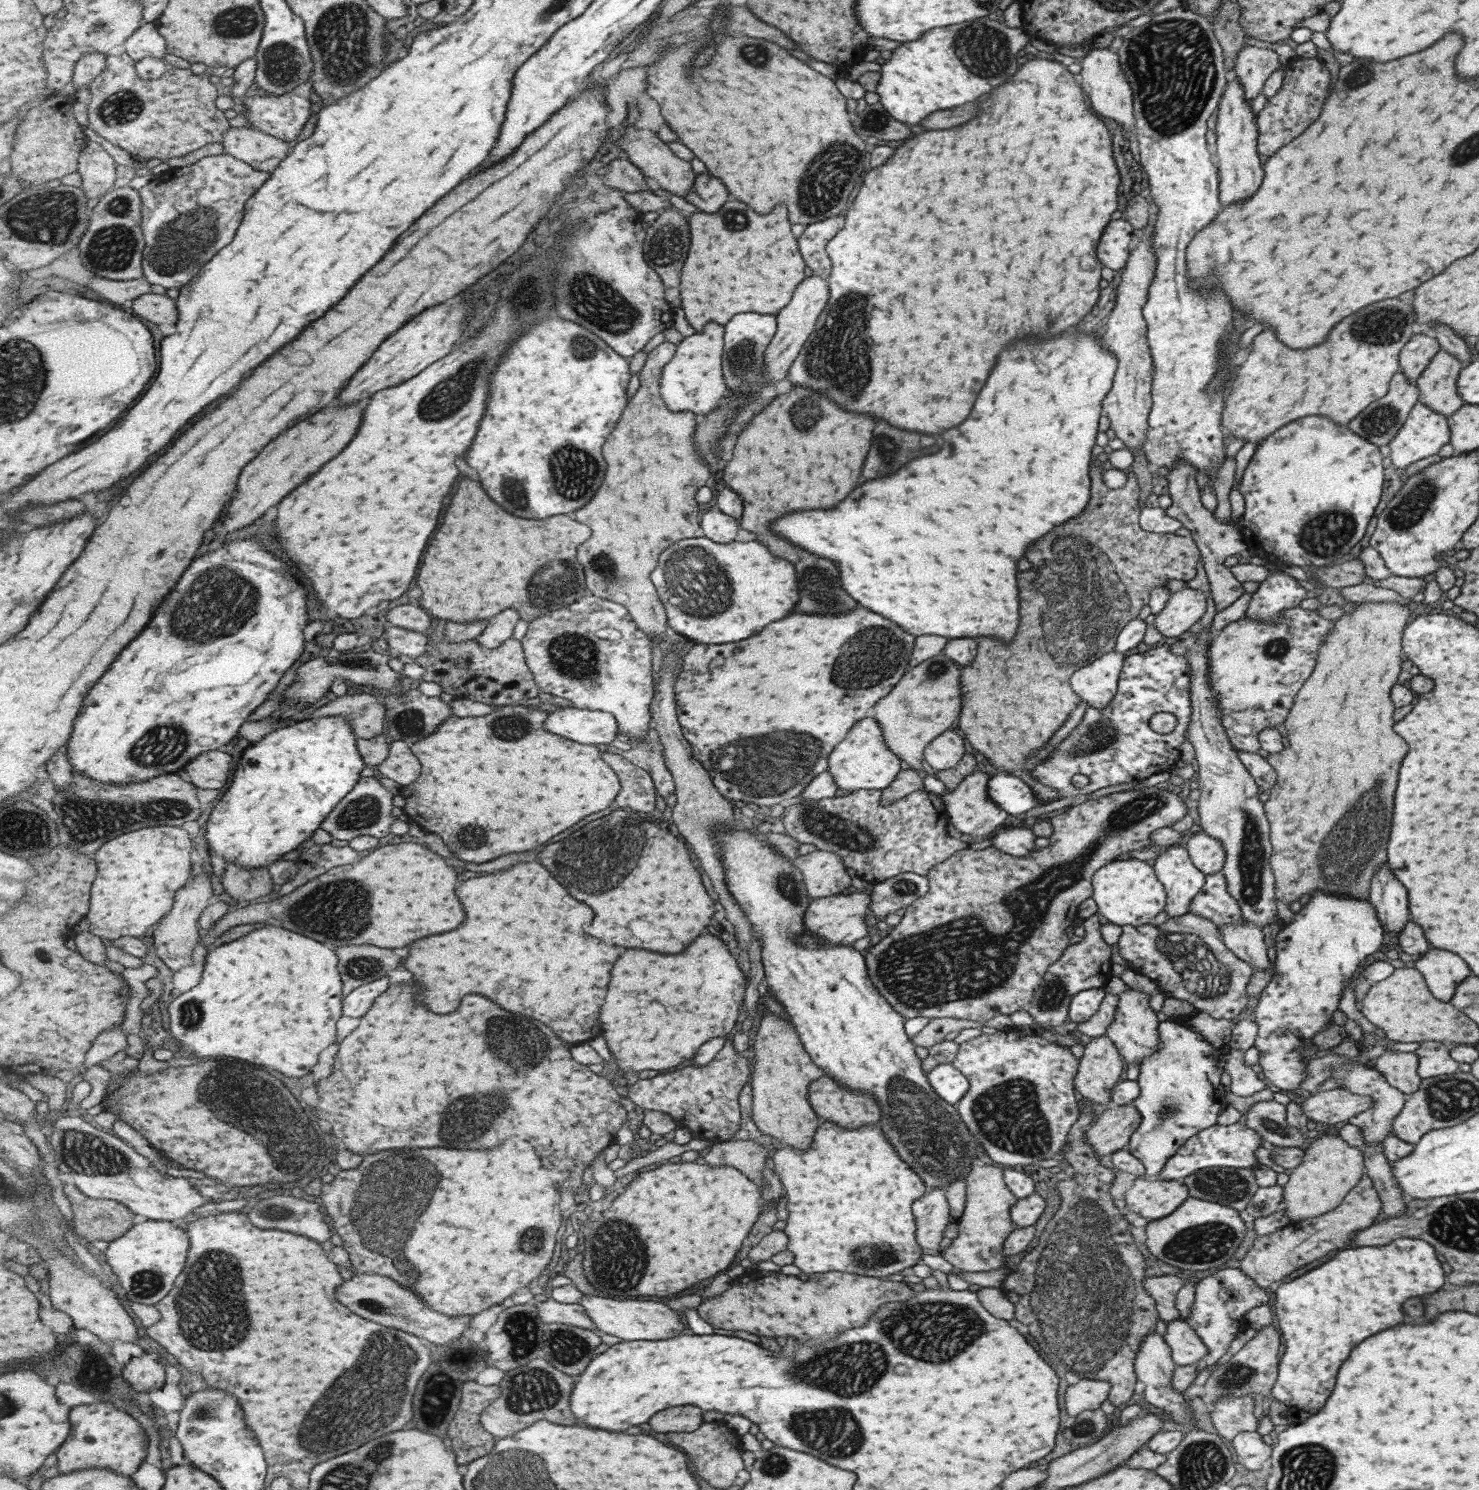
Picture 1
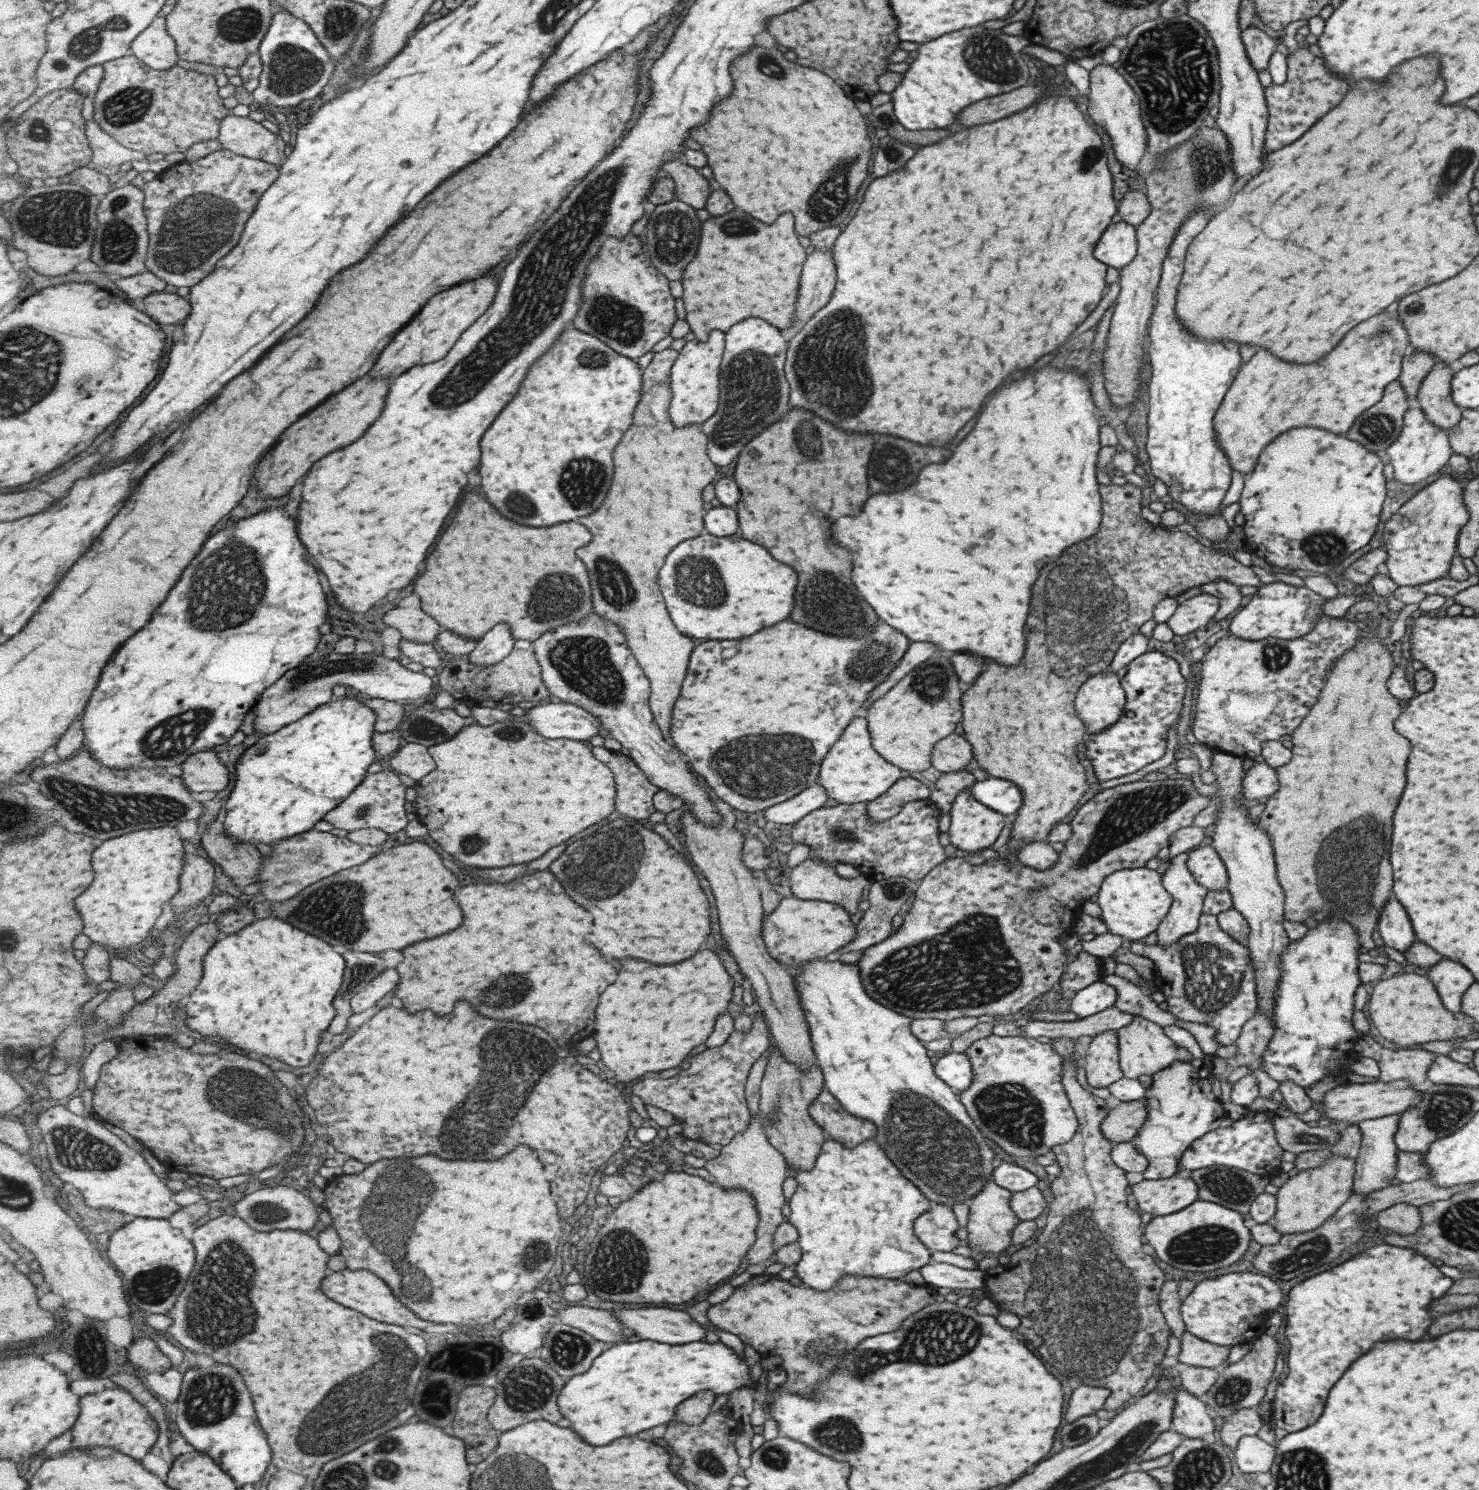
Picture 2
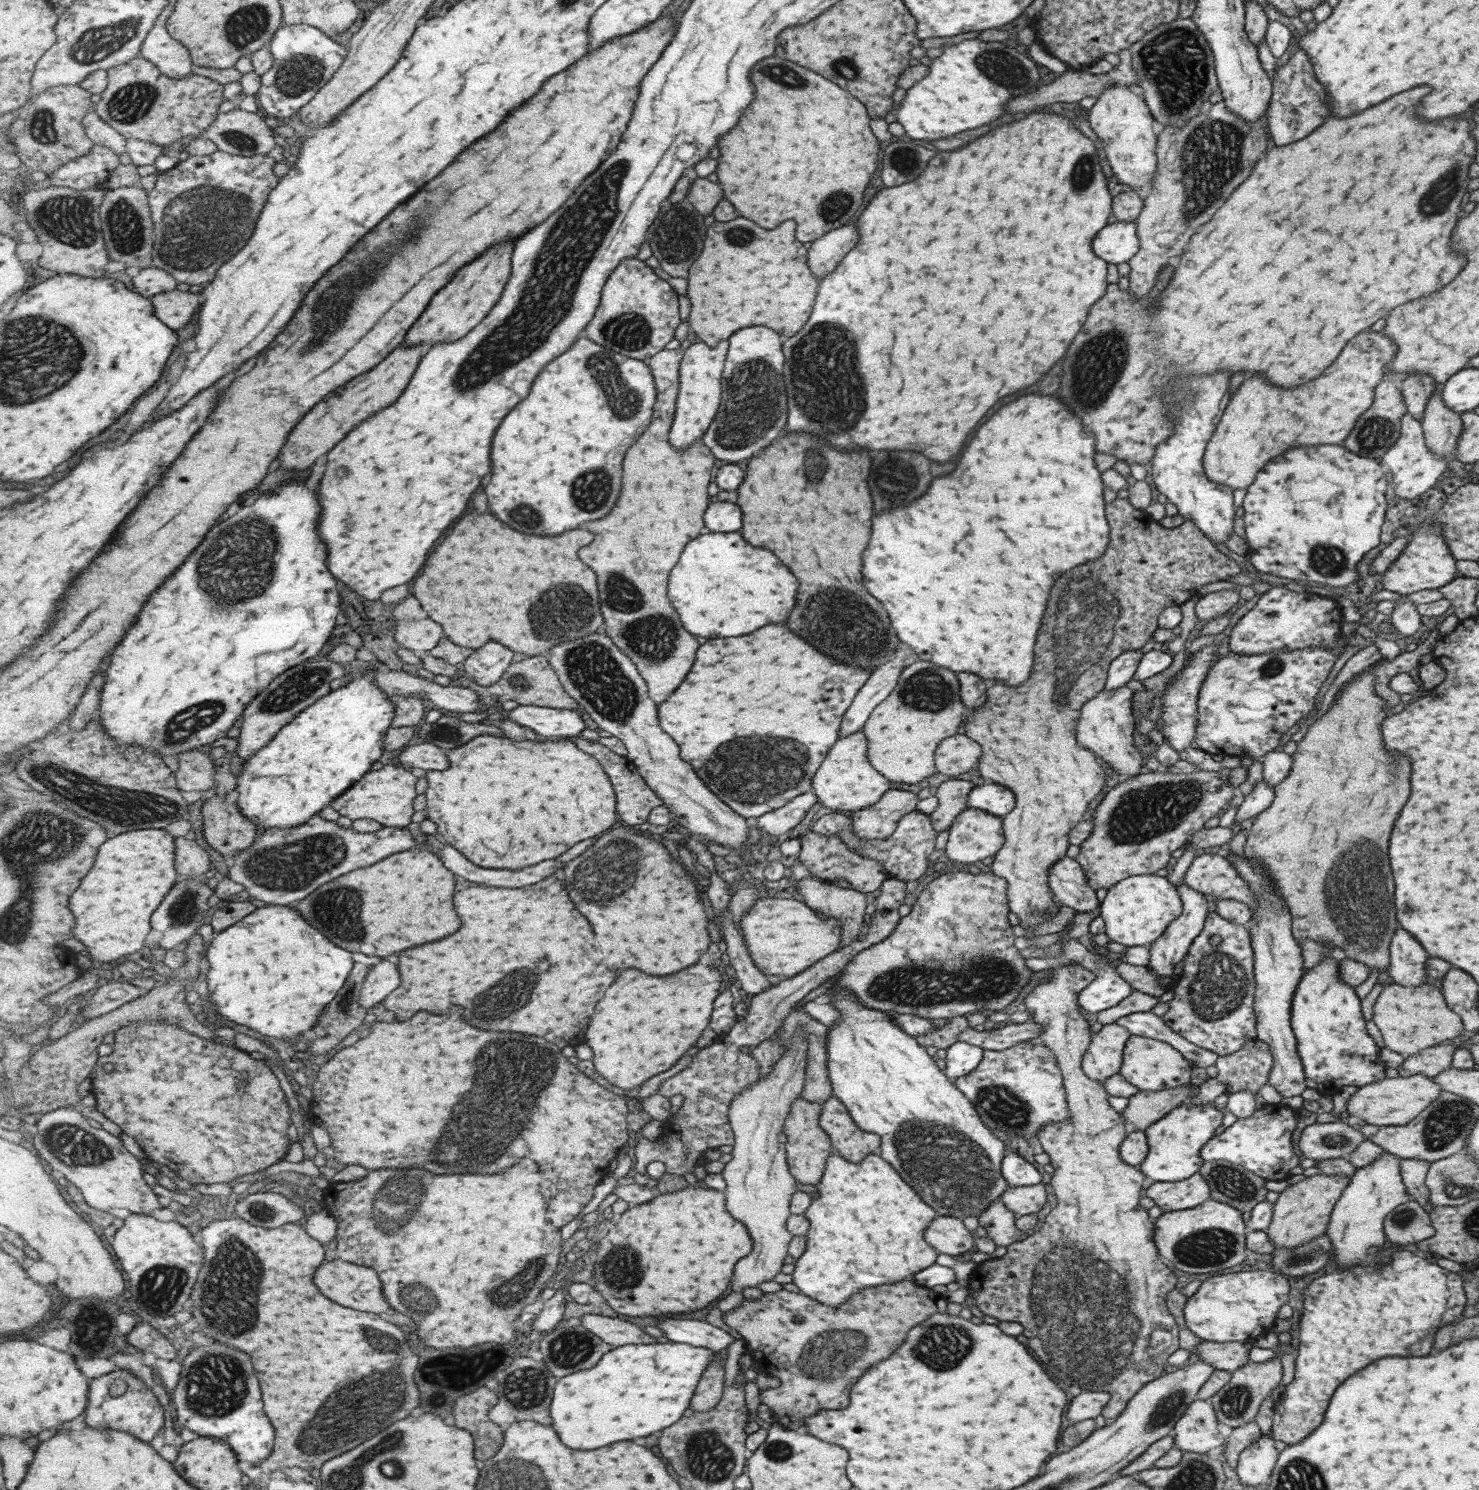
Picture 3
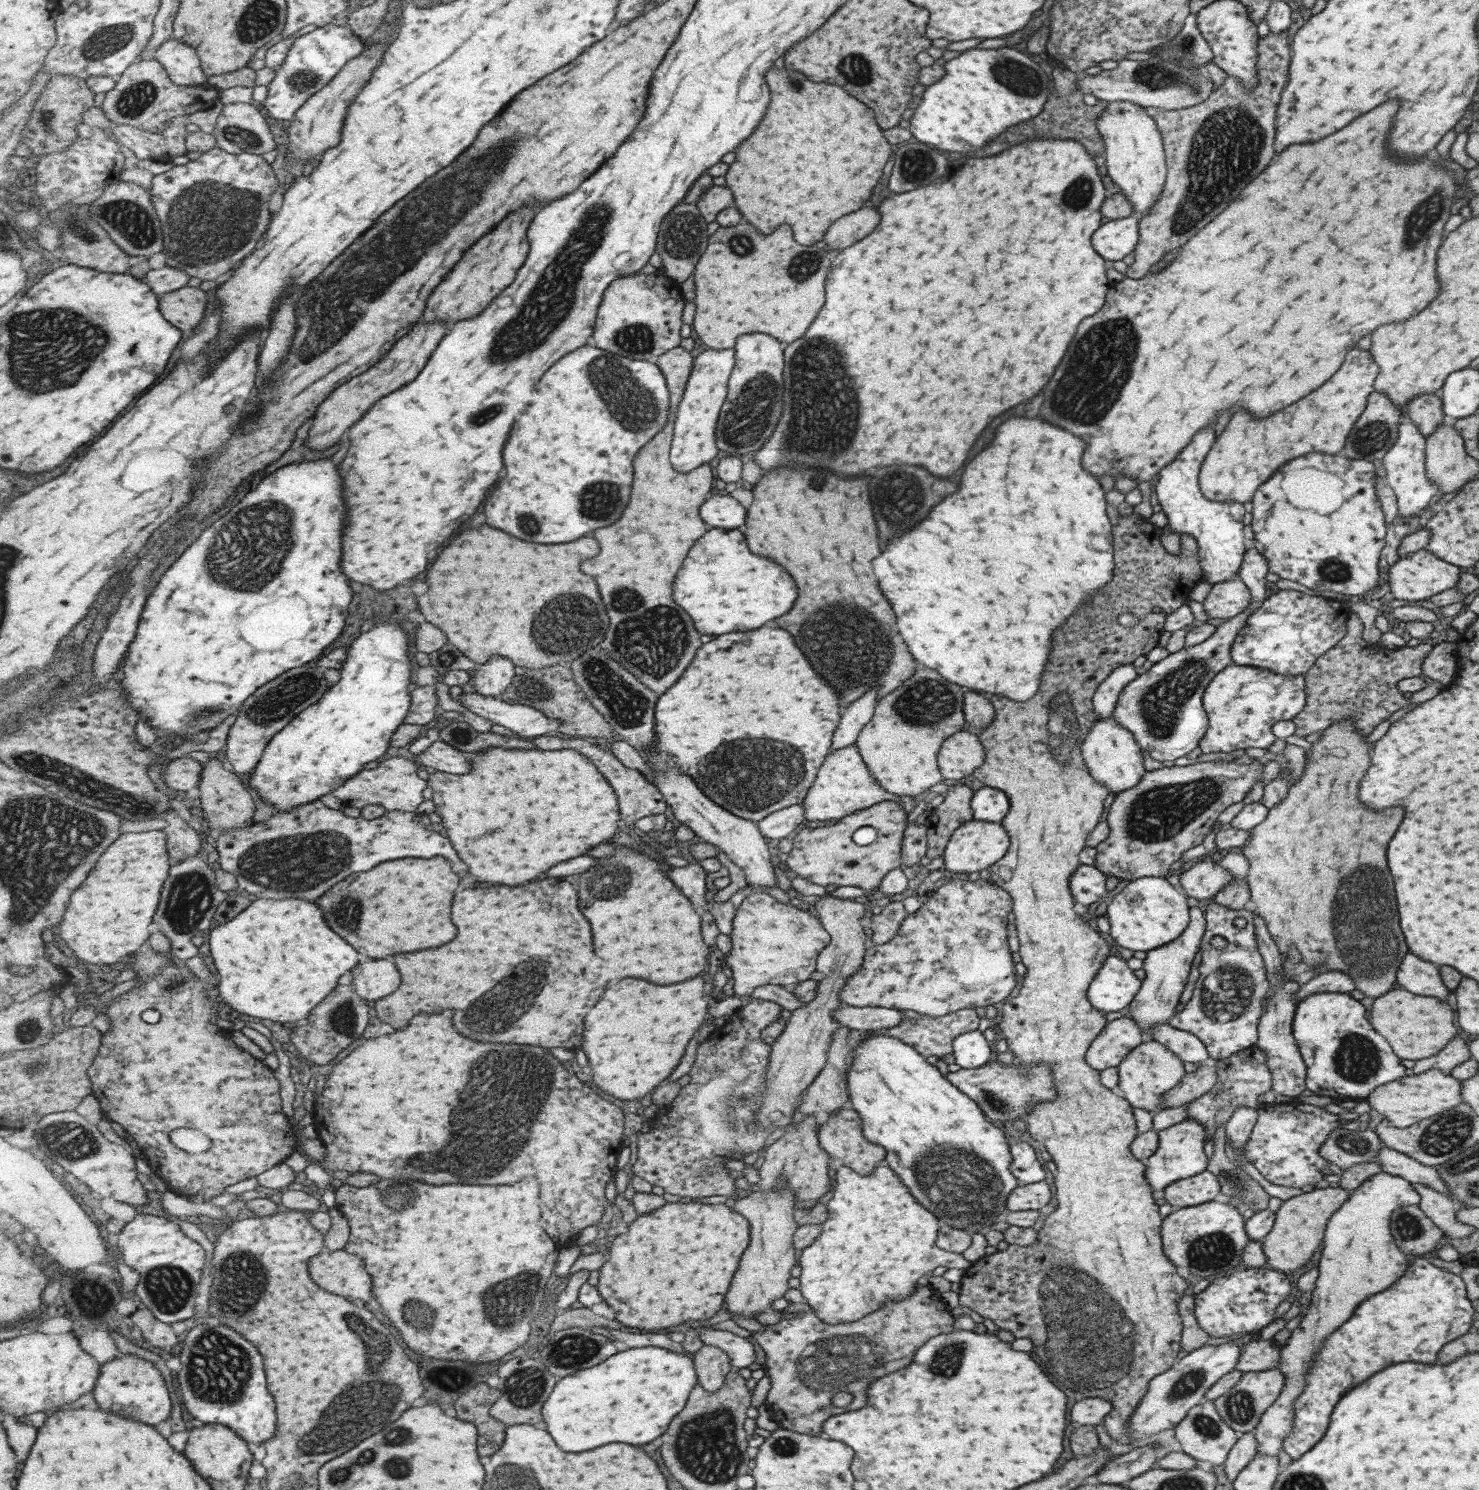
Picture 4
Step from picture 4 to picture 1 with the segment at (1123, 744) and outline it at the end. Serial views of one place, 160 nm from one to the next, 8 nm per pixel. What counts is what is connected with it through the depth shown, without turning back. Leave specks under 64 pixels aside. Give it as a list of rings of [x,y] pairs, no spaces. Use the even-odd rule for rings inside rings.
[[[1115,649],[1099,655],[1071,673],[1070,687],[1089,707],[1106,707],[1115,694],[1123,661],[1123,653]]]

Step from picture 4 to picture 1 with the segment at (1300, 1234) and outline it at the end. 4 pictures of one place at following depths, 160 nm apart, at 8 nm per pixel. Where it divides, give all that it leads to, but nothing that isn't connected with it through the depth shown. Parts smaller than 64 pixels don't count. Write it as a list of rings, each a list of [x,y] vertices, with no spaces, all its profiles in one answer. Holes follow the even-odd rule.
[[[1319,1134],[1303,1149],[1302,1162],[1290,1169],[1288,1180],[1282,1186],[1282,1202],[1286,1204],[1284,1215],[1289,1223],[1295,1224],[1335,1208],[1364,1174],[1360,1148],[1348,1145],[1339,1135]]]

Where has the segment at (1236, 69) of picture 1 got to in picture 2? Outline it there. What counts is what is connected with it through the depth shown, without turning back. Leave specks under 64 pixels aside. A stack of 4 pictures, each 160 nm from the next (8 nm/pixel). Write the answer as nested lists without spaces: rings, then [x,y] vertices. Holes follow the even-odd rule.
[[[1248,26],[1240,32],[1246,57],[1250,60],[1249,64],[1256,70],[1265,70],[1270,56],[1275,51],[1275,40],[1263,31],[1255,27]]]

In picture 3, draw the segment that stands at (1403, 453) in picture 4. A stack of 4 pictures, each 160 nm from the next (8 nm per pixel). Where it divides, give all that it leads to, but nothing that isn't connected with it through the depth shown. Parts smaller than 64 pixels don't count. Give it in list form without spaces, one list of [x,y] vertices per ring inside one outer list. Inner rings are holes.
[[[1407,412],[1401,417],[1399,436],[1385,454],[1380,456],[1380,460],[1395,497],[1401,500],[1413,500],[1430,491],[1446,471],[1446,460],[1427,448],[1420,422]]]

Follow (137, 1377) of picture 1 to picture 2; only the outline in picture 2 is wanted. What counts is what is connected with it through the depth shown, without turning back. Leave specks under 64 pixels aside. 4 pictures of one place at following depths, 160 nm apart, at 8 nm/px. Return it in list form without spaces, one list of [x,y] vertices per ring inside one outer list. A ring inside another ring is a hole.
[[[152,1338],[137,1339],[127,1351],[130,1364],[137,1366],[140,1374],[163,1374],[172,1369],[171,1360],[159,1350]]]

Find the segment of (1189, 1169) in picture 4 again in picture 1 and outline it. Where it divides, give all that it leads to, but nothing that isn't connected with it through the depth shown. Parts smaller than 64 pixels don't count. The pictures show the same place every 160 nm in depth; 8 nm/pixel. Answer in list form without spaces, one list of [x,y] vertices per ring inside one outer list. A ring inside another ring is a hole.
[[[1180,1018],[1159,1021],[1158,1024],[1158,1047],[1141,1060],[1138,1064],[1137,1083],[1139,1094],[1132,1100],[1131,1104],[1140,1114],[1138,1128],[1129,1137],[1125,1149],[1131,1156],[1140,1160],[1144,1166],[1144,1177],[1155,1178],[1166,1160],[1174,1154],[1188,1138],[1195,1136],[1196,1132],[1209,1128],[1216,1123],[1217,1115],[1227,1106],[1224,1099],[1225,1091],[1220,1082],[1223,1070],[1217,1069],[1217,1062],[1222,1054],[1221,1049],[1215,1049],[1207,1042],[1202,1034],[1183,1026]]]

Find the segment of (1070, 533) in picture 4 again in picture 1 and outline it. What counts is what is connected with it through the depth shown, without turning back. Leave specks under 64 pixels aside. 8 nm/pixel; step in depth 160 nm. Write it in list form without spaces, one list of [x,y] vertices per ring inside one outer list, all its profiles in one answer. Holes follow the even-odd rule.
[[[1073,330],[1069,336],[1067,332],[1057,334],[1057,338],[1043,338],[1039,342],[1023,340],[1019,344],[1007,344],[1003,352],[999,352],[995,360],[995,368],[991,368],[979,396],[971,408],[971,414],[963,424],[941,432],[939,438],[943,444],[937,452],[919,456],[907,462],[897,474],[881,476],[881,480],[867,480],[851,490],[843,502],[835,504],[829,510],[815,510],[815,512],[791,512],[791,516],[783,516],[779,524],[775,524],[775,532],[785,536],[783,540],[791,540],[791,544],[799,544],[799,548],[813,552],[819,558],[827,558],[835,562],[839,570],[841,588],[857,600],[861,606],[869,608],[875,614],[895,622],[905,632],[915,637],[923,634],[937,634],[945,638],[961,638],[961,636],[995,636],[999,640],[1011,640],[1015,628],[1019,624],[1019,602],[1017,602],[1017,586],[1015,586],[1015,562],[1023,556],[1025,546],[1037,540],[1039,536],[1047,534],[1053,526],[1061,526],[1069,519],[1073,519],[1086,508],[1089,502],[1090,479],[1089,459],[1091,446],[1095,444],[1097,434],[1097,420],[1102,415],[1101,403],[1112,385],[1112,378],[1116,369],[1116,358],[1106,348],[1101,346],[1099,338],[1093,334],[1079,334]]]

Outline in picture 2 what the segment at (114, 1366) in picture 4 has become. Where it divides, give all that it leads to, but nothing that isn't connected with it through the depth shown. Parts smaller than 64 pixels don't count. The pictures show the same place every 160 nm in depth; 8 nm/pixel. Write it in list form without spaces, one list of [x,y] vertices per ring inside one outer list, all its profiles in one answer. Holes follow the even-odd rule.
[[[109,1383],[98,1394],[88,1394],[81,1399],[82,1414],[79,1415],[78,1422],[71,1431],[72,1448],[87,1450],[87,1448],[111,1446],[121,1453],[127,1453],[127,1456],[143,1460],[143,1456],[147,1456],[155,1446],[161,1434],[159,1424],[129,1392]]]

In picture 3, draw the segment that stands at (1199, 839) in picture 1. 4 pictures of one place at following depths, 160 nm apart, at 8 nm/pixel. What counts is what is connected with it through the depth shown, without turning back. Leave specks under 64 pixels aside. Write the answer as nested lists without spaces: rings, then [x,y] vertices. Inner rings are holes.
[[[1214,850],[1194,857],[1182,882],[1202,895],[1211,894],[1218,899],[1242,902],[1248,906],[1251,914],[1256,907],[1247,883],[1238,875],[1232,864]]]

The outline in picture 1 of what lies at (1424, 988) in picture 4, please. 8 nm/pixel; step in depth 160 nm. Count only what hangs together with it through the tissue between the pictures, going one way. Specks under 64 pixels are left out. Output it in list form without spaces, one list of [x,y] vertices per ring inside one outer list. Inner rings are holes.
[[[1381,864],[1375,870],[1375,876],[1369,881],[1368,901],[1375,909],[1382,929],[1389,936],[1398,934],[1404,929],[1407,918],[1407,896],[1405,888],[1391,876],[1387,864]]]

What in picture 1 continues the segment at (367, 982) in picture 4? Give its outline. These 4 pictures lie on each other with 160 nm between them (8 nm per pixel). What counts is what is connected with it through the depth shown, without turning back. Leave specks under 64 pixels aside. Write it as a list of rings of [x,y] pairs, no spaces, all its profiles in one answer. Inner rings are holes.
[[[389,976],[375,980],[369,984],[360,986],[357,990],[348,994],[343,1000],[343,1012],[351,1018],[361,1018],[369,1012],[369,1008],[375,1004],[375,1000],[389,990]]]

